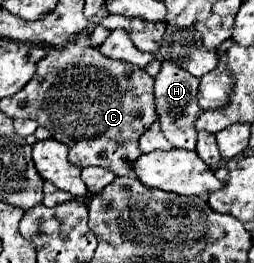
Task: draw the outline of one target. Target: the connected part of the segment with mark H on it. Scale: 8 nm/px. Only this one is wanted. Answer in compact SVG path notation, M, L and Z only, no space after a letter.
M163 60L161 70L155 76L155 104L157 104L161 132L175 148L195 150L197 130L193 130L193 122L201 112L201 108L197 106L197 86L199 86L199 80L171 60Z

